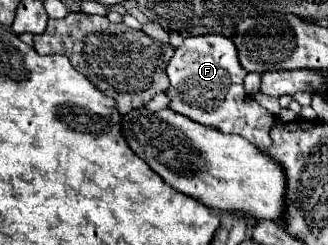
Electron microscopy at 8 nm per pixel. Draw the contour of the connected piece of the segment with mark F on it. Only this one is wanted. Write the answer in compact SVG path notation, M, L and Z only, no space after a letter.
M216 34L186 38L182 46L176 48L176 54L166 68L166 74L170 80L170 88L166 94L172 98L170 110L188 116L198 124L212 126L220 132L244 136L260 150L266 150L272 144L268 132L276 116L264 110L260 104L250 102L248 94L244 92L242 78L248 72L246 68L242 68L238 60L238 50L230 38Z

